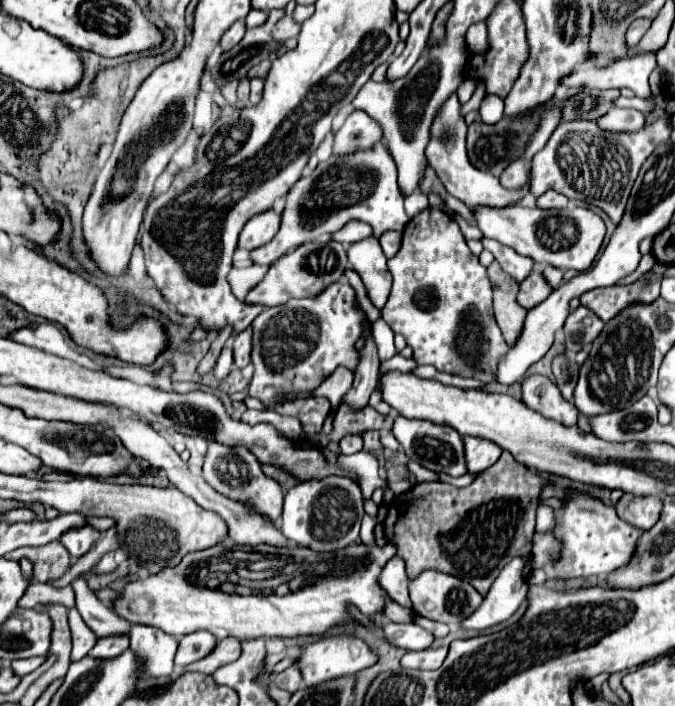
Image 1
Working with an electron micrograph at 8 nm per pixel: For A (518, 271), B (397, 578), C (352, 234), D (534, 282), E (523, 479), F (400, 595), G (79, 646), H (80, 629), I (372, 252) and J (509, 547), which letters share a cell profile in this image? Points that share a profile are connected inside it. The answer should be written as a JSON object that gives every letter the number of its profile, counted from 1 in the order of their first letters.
{"A":1,"B":2,"C":3,"D":4,"E":5,"F":2,"G":6,"H":6,"I":7,"J":5}

